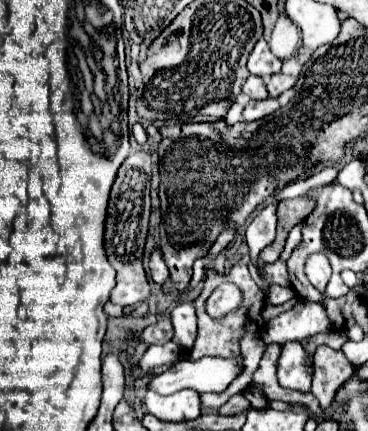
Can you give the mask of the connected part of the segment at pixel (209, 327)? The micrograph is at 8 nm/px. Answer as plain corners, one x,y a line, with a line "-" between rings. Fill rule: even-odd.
243,256
233,268
229,274
219,274
215,270
207,270
205,272
205,288
203,292
199,294
199,298
195,300
195,308
197,308
197,318
199,318
199,332
197,332
197,340
195,340
195,346
193,350
189,350
189,356
191,360
193,358
199,358
199,356
237,356
239,354
239,340
245,332
255,332
255,334
261,334
263,330
263,318
261,318
261,310
263,310
263,304
265,304
265,296
263,292
257,288
255,280
251,278
249,274
249,256
-
223,282
231,282
231,284
237,284
239,290
245,290
245,300
241,302
241,306
231,312
229,316
223,316
223,318
211,318
205,310
205,302
207,298
211,296
211,292
223,284

